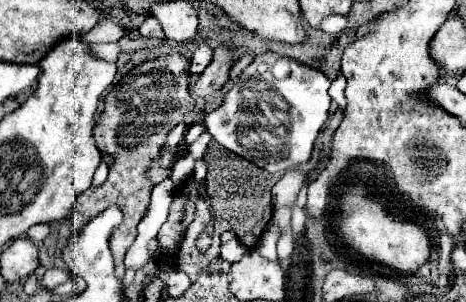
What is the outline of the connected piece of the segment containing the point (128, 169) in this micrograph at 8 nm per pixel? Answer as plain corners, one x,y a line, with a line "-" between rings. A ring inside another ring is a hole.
173,53
173,55
143,61
125,77
125,81
129,83
127,87
121,85
121,93
111,91
105,97
105,109
93,129
99,151
109,153
115,159
115,167
119,171
115,171
115,175
109,173
109,179
99,189
87,189
83,195
79,195
73,213
67,217
67,225
71,227
69,235
73,235
73,229
74,232
81,230
89,221
89,217
93,217
95,213
101,213
109,205
119,205
123,209
125,221
111,235
111,253
115,263
115,276
118,279
122,279
125,275
123,257
127,249
133,245
137,235
135,227
145,215
149,205
153,183
145,177
145,171
149,169
151,159
159,155
167,133
179,121
185,119
187,111
195,109
195,101
189,95
189,59
183,53

